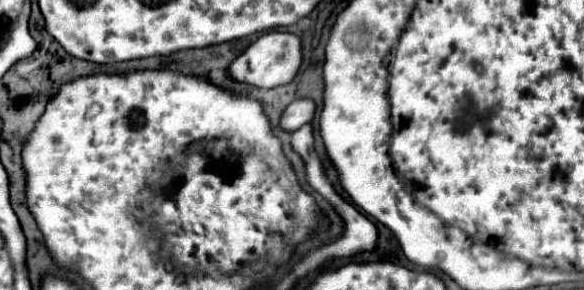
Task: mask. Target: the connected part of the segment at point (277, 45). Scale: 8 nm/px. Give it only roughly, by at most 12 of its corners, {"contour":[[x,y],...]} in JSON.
{"contour":[[261,35],[229,67],[233,79],[271,89],[291,83],[301,37]]}

